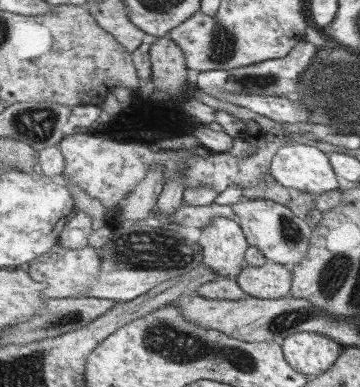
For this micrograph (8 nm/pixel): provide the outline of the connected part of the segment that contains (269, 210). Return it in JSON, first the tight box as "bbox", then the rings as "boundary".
{"bbox":[227,198,309,266],"boundary":[[[243,198],[237,204],[227,204],[233,214],[235,214],[235,222],[239,224],[239,228],[243,230],[245,240],[249,242],[249,246],[259,248],[259,252],[263,252],[265,260],[271,262],[279,262],[283,266],[293,266],[299,264],[303,260],[303,256],[309,250],[309,226],[293,216],[287,206],[277,204],[273,200],[265,200],[265,198]]]}

